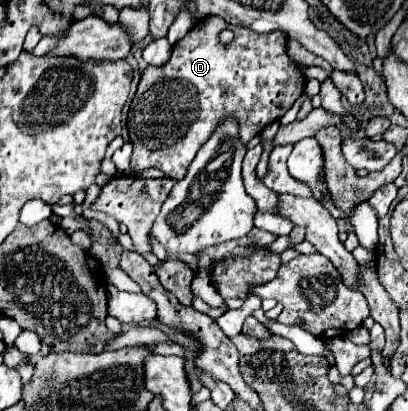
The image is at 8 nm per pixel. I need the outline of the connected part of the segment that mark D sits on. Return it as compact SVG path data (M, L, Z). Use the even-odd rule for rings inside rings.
M205 17L197 21L179 43L175 43L173 55L165 65L149 65L145 69L145 75L141 75L127 117L127 129L133 145L131 171L157 167L167 177L181 179L197 155L197 149L201 149L201 145L213 135L213 129L217 129L217 121L225 121L225 117L237 117L241 143L247 145L269 123L281 119L285 111L295 103L295 99L303 93L303 89L305 77L295 69L287 55L287 35L283 37L281 31L261 35L247 27L229 25L227 21L221 21L221 17ZM223 29L231 29L235 33L235 39L227 45L221 45L217 41L217 33Z

